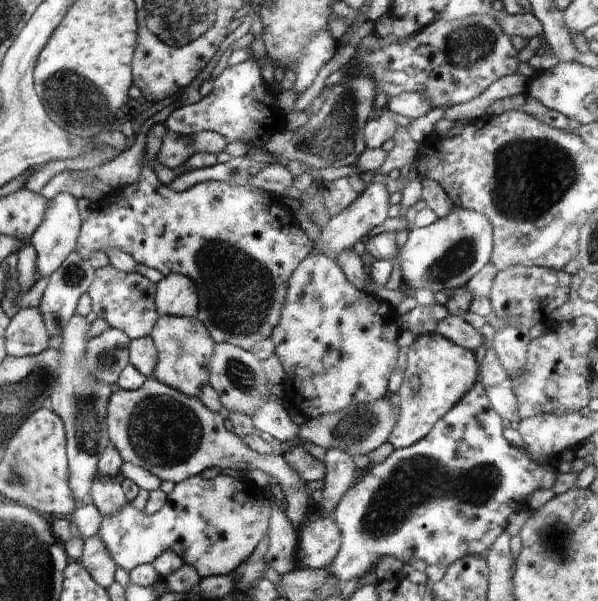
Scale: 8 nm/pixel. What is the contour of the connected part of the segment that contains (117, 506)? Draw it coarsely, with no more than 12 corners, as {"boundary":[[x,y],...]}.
{"boundary":[[96,475],[90,495],[104,517],[128,505],[113,477]]}

